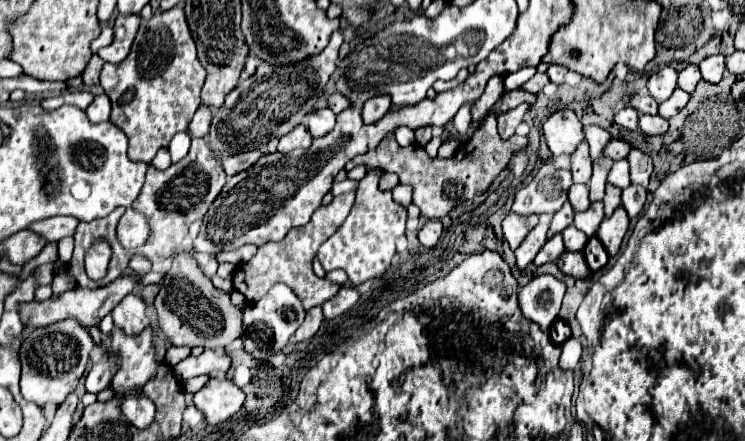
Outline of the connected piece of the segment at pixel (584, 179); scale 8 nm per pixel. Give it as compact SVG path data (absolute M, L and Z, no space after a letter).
M586 142L578 146L578 150L572 154L572 180L580 184L588 184L592 178L592 158L590 148Z

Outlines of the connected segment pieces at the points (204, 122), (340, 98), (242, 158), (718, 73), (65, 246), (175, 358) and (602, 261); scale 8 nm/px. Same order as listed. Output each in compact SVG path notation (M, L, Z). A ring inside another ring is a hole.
M200 106L190 122L190 132L194 138L204 138L208 134L208 128L210 128L210 120L212 120L212 112L208 112L206 106Z
M332 94L332 96L328 98L328 106L330 106L336 114L340 114L342 110L346 110L346 108L350 106L350 100L348 100L344 94Z
M260 150L234 154L234 156L224 156L222 158L222 168L224 168L224 172L228 176L234 176L236 172L242 172L244 168L250 168L258 158L260 158Z
M722 54L710 56L710 58L700 62L700 72L702 72L702 78L706 82L718 84L722 80L722 76L724 76L724 70L726 70L726 64L724 64L724 56Z
M62 238L58 242L58 254L60 254L60 260L62 262L68 262L72 258L72 252L74 252L74 238Z
M170 346L166 350L166 356L168 356L168 364L176 366L180 360L184 360L186 356L190 356L190 348L188 346Z
M592 236L588 240L588 244L584 246L584 256L586 256L586 262L592 272L598 272L608 264L608 252L602 248L602 244L598 242L596 236Z

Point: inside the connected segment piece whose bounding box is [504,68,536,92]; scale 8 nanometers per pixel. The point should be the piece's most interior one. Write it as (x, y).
(513, 81)

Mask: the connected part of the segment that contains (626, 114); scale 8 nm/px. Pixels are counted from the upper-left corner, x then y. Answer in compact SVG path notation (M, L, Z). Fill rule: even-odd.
M626 106L622 108L618 114L616 114L616 124L622 126L622 128L628 128L628 130L638 130L638 112L632 108L632 106Z

